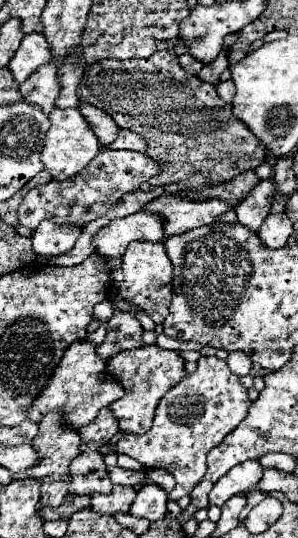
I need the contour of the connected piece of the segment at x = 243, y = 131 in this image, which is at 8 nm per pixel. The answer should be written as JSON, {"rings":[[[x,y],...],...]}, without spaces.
{"rings":[[[174,51],[154,53],[146,59],[98,61],[98,65],[90,65],[90,69],[84,69],[84,77],[78,87],[78,99],[106,111],[118,123],[118,127],[146,137],[146,155],[154,161],[162,161],[158,163],[162,165],[160,177],[152,177],[148,181],[152,187],[180,183],[198,171],[210,175],[210,183],[228,181],[230,177],[248,169],[256,169],[262,161],[266,161],[266,147],[250,133],[250,129],[242,121],[234,121],[232,105],[224,103],[216,95],[214,85],[204,83],[200,77],[188,75],[180,67]]]}

